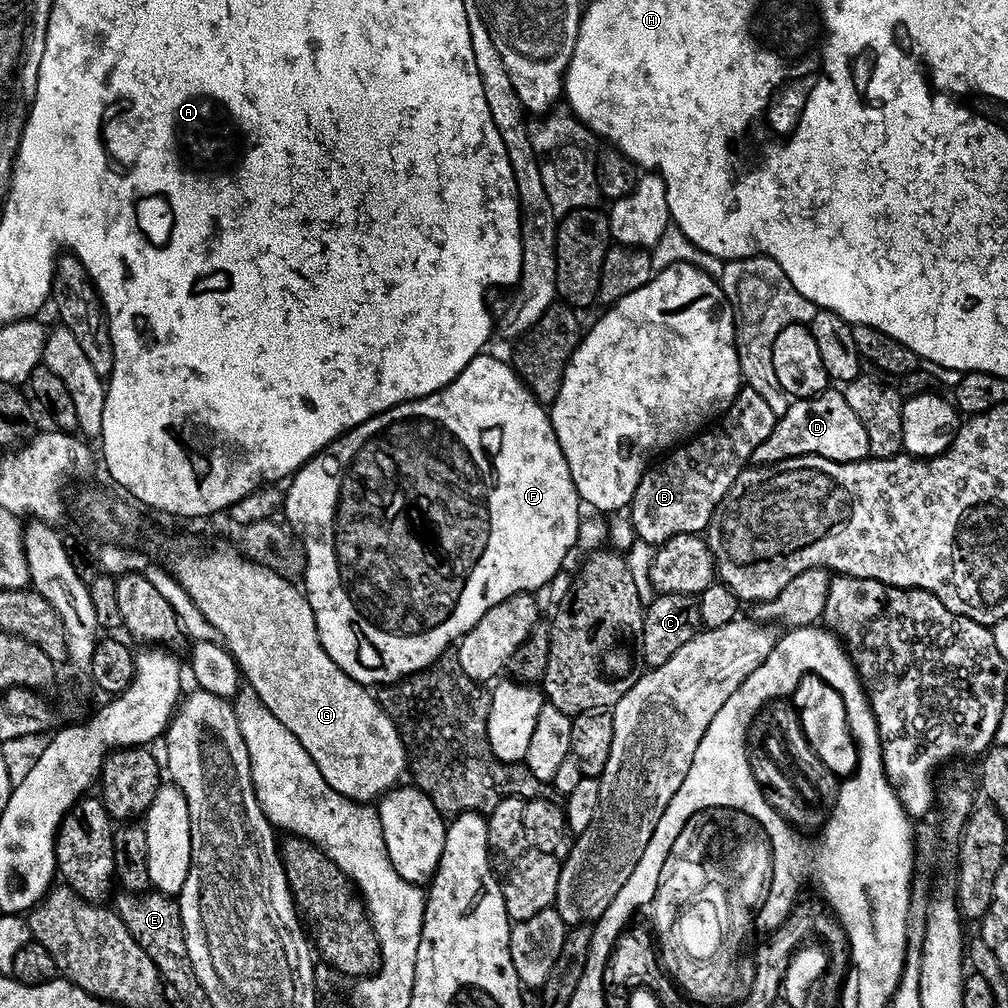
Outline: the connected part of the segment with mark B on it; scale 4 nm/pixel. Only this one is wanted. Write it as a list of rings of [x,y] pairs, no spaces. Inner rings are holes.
[[[747,386],[736,393],[730,408],[719,421],[724,432],[712,432],[709,436],[700,434],[689,439],[683,446],[661,455],[642,474],[630,505],[630,519],[639,539],[659,546],[675,535],[687,532],[700,534],[707,529],[718,502],[722,502],[726,490],[730,490],[738,474],[744,471],[754,450],[770,438],[778,419],[774,410],[770,410],[766,398]],[[739,432],[744,435],[741,448],[732,437]]]

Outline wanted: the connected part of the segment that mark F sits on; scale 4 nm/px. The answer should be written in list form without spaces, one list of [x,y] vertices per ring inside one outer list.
[[[487,354],[474,357],[446,387],[437,392],[396,404],[348,429],[323,452],[311,456],[297,472],[292,473],[287,484],[288,492],[286,488],[282,496],[282,512],[288,516],[304,516],[302,591],[308,597],[310,610],[314,610],[318,638],[336,665],[365,686],[392,684],[421,672],[442,653],[449,651],[461,636],[465,636],[474,622],[490,610],[490,606],[498,606],[498,602],[520,592],[535,593],[535,588],[550,583],[556,571],[563,566],[568,551],[577,547],[576,535],[582,519],[582,501],[570,478],[570,466],[566,466],[562,446],[552,429],[551,415],[545,405],[528,391],[507,359],[499,360]]]

